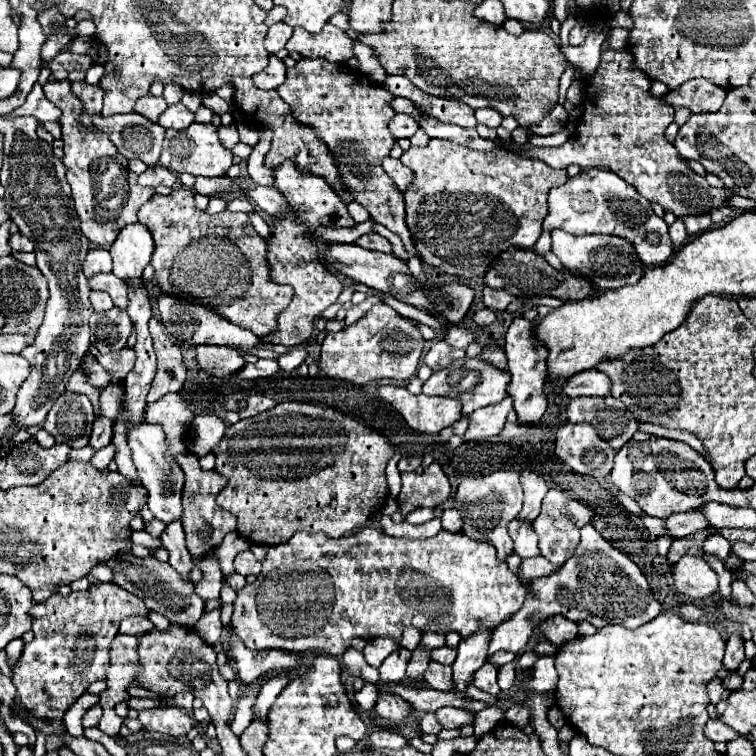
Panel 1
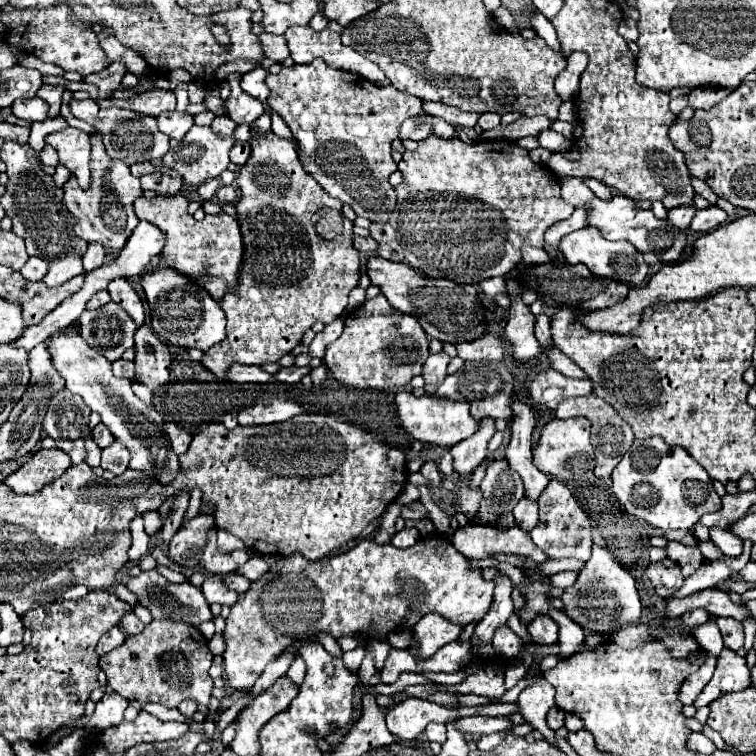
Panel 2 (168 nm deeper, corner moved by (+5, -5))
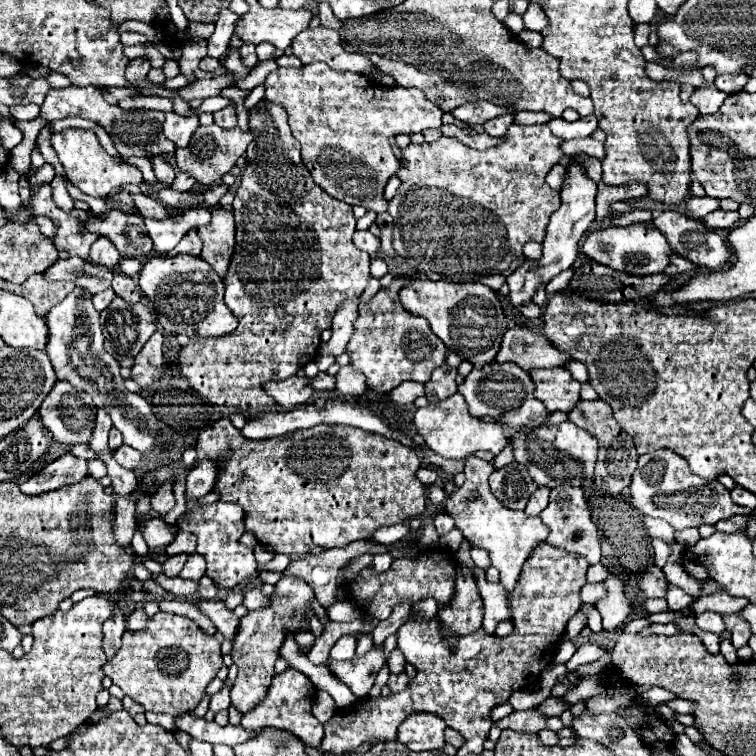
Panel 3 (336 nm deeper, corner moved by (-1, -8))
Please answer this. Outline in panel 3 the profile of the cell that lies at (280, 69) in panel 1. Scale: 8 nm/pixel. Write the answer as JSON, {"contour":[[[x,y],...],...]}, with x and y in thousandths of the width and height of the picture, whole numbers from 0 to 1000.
{"contour":[[[283,127],[278,130],[272,130],[269,132],[267,139],[263,143],[254,144],[247,153],[251,153],[254,151],[265,152],[267,149],[283,149],[296,142],[299,142],[303,138],[311,138],[306,131],[294,128],[294,127]]]}

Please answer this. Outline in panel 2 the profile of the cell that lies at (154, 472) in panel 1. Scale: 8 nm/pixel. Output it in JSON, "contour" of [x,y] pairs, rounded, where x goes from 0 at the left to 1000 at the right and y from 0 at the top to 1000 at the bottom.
{"contour":[[[101,425],[87,435],[71,438],[71,443],[66,443],[66,448],[61,451],[71,488],[82,496],[87,515],[106,522],[114,530],[114,536],[135,552],[135,560],[148,570],[153,583],[169,591],[172,620],[185,620],[196,628],[204,628],[220,644],[233,631],[238,618],[235,604],[217,570],[214,549],[204,538],[185,530],[177,522],[172,504],[153,499],[148,493],[148,480],[140,472],[135,472],[135,467],[130,467],[127,462],[119,462],[119,456],[114,456],[106,440],[95,440],[93,435],[98,433],[103,433]]]}

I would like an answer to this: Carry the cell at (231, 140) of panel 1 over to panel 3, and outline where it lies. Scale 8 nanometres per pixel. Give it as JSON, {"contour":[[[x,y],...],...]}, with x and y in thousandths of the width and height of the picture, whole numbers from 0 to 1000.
{"contour":[[[299,140],[299,143],[288,146],[288,148],[283,148],[283,161],[296,172],[312,169],[312,143],[310,140]]]}

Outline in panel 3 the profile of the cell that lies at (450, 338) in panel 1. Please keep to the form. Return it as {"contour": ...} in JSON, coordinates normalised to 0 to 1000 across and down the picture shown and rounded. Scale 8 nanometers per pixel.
{"contour":[[[677,434],[667,442],[656,479],[680,479],[690,489],[746,484],[754,476],[751,468],[735,463],[720,444],[701,439],[698,434]]]}

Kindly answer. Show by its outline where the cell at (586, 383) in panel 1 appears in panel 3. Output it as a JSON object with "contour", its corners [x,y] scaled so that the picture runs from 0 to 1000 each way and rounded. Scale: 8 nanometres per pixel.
{"contour":[[[722,487],[704,489],[706,503],[706,524],[722,537],[725,545],[743,542],[751,545],[762,529],[767,529],[767,505],[754,497],[749,487]]]}

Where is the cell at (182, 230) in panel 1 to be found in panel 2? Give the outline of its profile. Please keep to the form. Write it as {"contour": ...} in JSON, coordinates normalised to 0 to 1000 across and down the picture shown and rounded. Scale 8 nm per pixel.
{"contour":[[[206,258],[201,263],[183,261],[183,266],[177,266],[177,279],[183,290],[198,292],[220,308],[220,327],[214,337],[222,343],[225,353],[262,372],[280,393],[286,393],[288,401],[294,398],[296,388],[312,377],[320,345],[320,311],[312,287],[288,282],[259,292],[246,282],[246,261],[241,258]]]}

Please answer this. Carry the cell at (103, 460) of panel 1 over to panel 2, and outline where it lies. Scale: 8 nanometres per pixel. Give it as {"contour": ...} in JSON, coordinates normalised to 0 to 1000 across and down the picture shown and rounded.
{"contour":[[[151,583],[146,591],[135,597],[135,620],[148,623],[151,628],[164,626],[169,620],[169,612],[172,612],[172,597],[159,583]]]}

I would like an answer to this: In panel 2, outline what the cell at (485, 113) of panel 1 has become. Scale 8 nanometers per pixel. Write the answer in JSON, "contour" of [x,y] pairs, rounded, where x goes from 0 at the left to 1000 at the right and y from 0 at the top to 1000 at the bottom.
{"contour":[[[638,149],[632,157],[632,165],[643,173],[643,171],[653,171],[661,165],[661,152],[659,149]]]}

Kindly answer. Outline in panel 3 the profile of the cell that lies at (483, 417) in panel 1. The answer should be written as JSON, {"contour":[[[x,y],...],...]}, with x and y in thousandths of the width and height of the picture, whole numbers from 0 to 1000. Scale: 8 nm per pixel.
{"contour":[[[627,601],[616,603],[616,614],[614,614],[616,638],[608,643],[606,651],[608,661],[590,661],[590,677],[601,685],[603,698],[611,701],[611,706],[624,717],[624,722],[646,728],[651,738],[651,749],[661,757],[661,772],[669,778],[669,786],[675,788],[685,770],[685,759],[690,754],[693,741],[698,738],[701,728],[712,717],[722,714],[725,698],[712,683],[709,685],[693,683],[690,675],[677,677],[651,656],[646,643],[646,630],[651,627],[651,622],[653,616],[648,611],[630,606]]]}

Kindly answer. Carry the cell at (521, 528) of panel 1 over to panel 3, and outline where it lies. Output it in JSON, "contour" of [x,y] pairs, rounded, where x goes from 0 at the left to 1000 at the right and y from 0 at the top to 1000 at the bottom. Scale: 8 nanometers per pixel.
{"contour":[[[712,643],[712,648],[701,656],[696,672],[693,672],[693,680],[696,683],[712,683],[722,669],[725,669],[725,653],[728,648],[720,646],[720,643]]]}

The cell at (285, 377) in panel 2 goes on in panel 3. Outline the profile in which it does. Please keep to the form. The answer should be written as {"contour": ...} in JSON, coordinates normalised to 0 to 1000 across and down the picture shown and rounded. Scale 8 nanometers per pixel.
{"contour":[[[421,492],[413,500],[413,516],[415,519],[421,519],[421,516],[442,516],[442,497],[437,497],[431,492]]]}

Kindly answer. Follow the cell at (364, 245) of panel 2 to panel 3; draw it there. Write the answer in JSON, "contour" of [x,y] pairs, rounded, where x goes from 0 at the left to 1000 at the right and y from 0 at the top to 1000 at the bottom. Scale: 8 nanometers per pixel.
{"contour":[[[487,304],[484,307],[471,307],[468,310],[468,325],[474,331],[481,331],[489,339],[495,339],[503,331],[503,317],[492,307],[487,307]]]}

